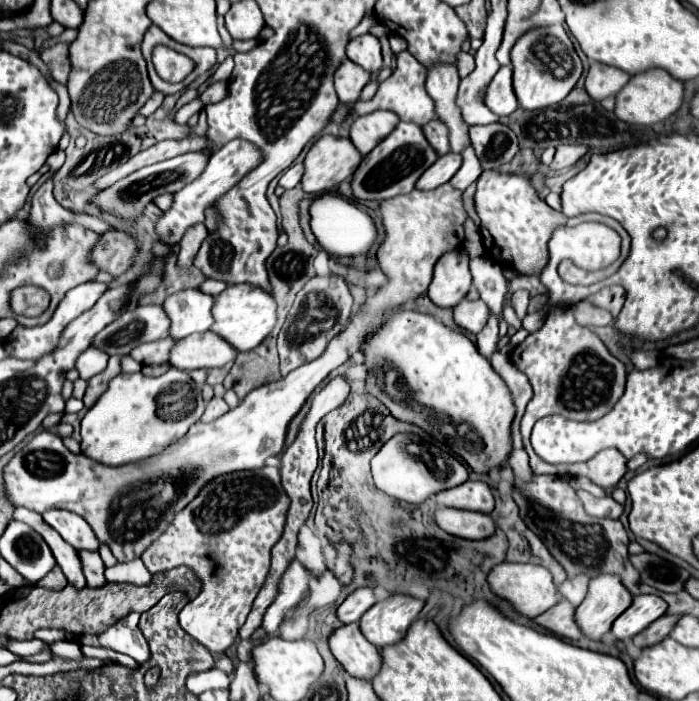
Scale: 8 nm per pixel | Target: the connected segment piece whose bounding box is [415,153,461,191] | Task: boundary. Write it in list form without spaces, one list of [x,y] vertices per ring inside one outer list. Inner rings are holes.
[[[447,153],[447,155],[441,155],[435,165],[431,165],[417,181],[417,189],[421,191],[431,191],[447,181],[451,181],[451,177],[459,171],[461,167],[461,155],[457,153]]]

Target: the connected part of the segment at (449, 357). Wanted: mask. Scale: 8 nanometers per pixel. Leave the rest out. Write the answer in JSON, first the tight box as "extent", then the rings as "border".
{"extent":[365,311,515,473],"border":[[[395,311],[393,315],[389,315],[387,323],[383,323],[383,327],[379,331],[375,331],[375,335],[371,335],[365,343],[365,365],[369,369],[369,375],[367,375],[367,391],[377,397],[389,411],[391,415],[395,415],[399,421],[407,421],[407,423],[413,423],[421,429],[425,429],[429,435],[433,435],[435,439],[439,439],[441,443],[449,443],[449,445],[457,445],[459,447],[459,457],[463,457],[463,461],[475,471],[475,473],[489,473],[491,469],[499,469],[503,467],[503,463],[509,459],[511,451],[513,451],[513,443],[511,443],[511,423],[513,423],[513,417],[515,417],[515,403],[513,403],[513,397],[511,397],[511,391],[507,389],[505,381],[493,371],[489,359],[485,359],[483,355],[479,355],[477,347],[459,331],[453,331],[449,327],[445,327],[443,323],[439,323],[437,319],[433,319],[431,315],[425,315],[425,313],[417,313],[417,311]]]}

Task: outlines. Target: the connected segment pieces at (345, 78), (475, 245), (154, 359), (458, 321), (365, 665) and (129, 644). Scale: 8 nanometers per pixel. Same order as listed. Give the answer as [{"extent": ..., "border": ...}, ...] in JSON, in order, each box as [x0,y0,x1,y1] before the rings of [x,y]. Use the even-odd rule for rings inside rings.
[{"extent":[335,59,369,103],"border":[[[349,59],[341,61],[341,65],[335,71],[335,91],[341,103],[355,103],[359,99],[361,89],[369,81],[369,73],[363,71],[359,65],[351,63]]]},{"extent":[463,217,485,257],"border":[[[467,217],[467,221],[465,221],[465,241],[463,241],[463,247],[467,249],[469,257],[483,255],[483,251],[485,251],[483,243],[481,243],[479,227],[473,223],[473,219],[471,219],[471,217]]]},{"extent":[131,337,175,365],"border":[[[171,337],[141,343],[131,351],[131,357],[141,365],[153,365],[153,363],[165,363],[167,361],[167,349],[171,349],[171,343],[175,343]]]},{"extent":[453,299,487,333],"border":[[[463,299],[459,305],[453,307],[453,321],[461,329],[467,329],[471,333],[479,333],[483,325],[487,323],[487,305],[483,305],[481,299],[477,301],[467,301]]]},{"extent":[329,623,381,679],"border":[[[359,623],[341,625],[339,629],[335,629],[329,635],[329,645],[335,659],[353,677],[373,679],[381,669],[379,649],[363,637]]]},{"extent":[77,613,149,663],"border":[[[129,613],[127,617],[119,619],[113,627],[109,627],[101,635],[81,635],[77,641],[81,645],[91,647],[105,647],[119,653],[133,657],[137,663],[145,663],[149,659],[149,649],[143,633],[139,631],[139,617],[141,613]]]}]

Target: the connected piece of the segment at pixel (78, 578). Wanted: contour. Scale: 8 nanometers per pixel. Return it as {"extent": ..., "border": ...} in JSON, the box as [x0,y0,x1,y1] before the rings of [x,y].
{"extent":[13,507,87,589],"border":[[[17,507],[13,517],[31,525],[47,541],[47,545],[51,547],[61,571],[65,573],[65,577],[71,585],[75,585],[77,589],[87,587],[87,581],[85,581],[85,575],[83,575],[83,565],[81,565],[81,559],[79,559],[79,551],[75,551],[71,545],[67,545],[67,541],[63,541],[63,537],[59,537],[59,533],[55,533],[55,529],[51,529],[51,525],[47,525],[39,513]]]}

